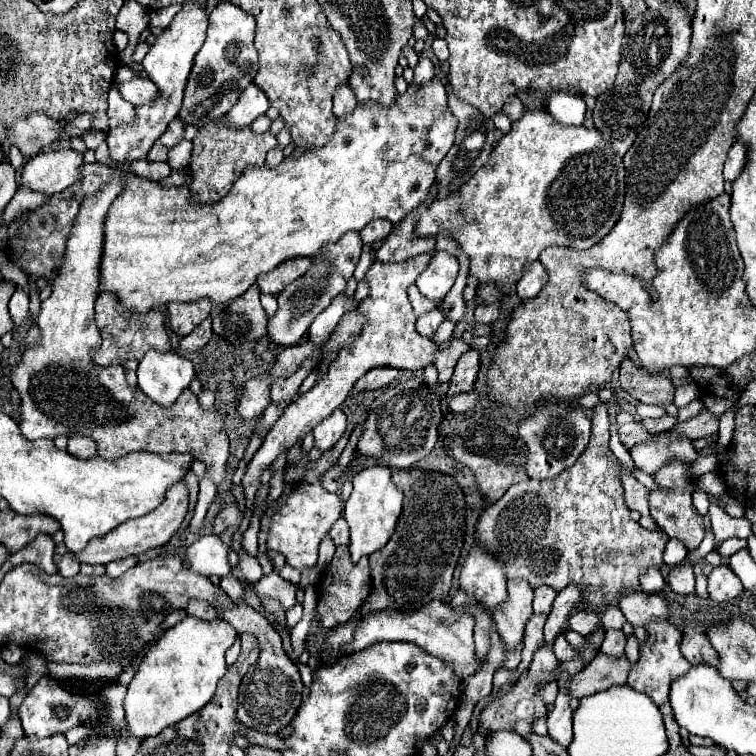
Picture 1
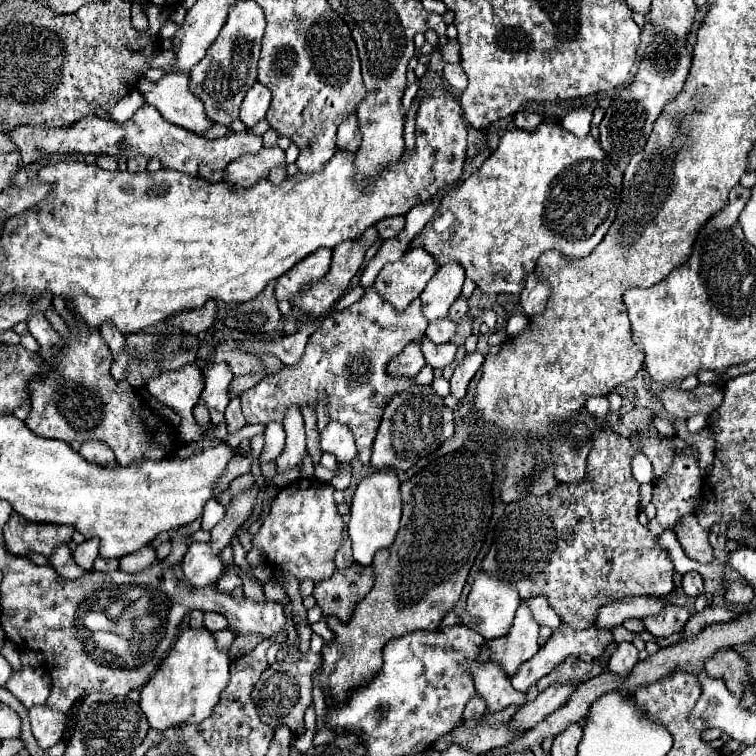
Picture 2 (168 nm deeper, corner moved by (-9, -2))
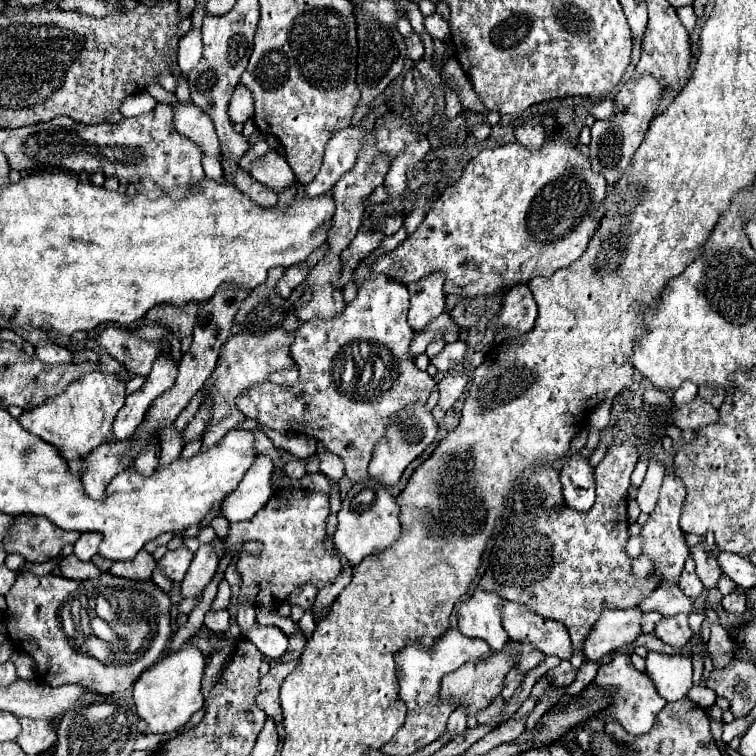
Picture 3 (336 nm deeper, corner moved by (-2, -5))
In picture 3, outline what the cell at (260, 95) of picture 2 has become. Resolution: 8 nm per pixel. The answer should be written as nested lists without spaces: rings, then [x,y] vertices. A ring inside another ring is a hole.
[[[242,84],[236,86],[236,90],[234,90],[234,94],[232,94],[232,100],[230,100],[228,112],[230,112],[232,122],[244,124],[246,120],[252,118],[252,112],[254,112],[252,92],[248,92],[248,88],[244,88]]]

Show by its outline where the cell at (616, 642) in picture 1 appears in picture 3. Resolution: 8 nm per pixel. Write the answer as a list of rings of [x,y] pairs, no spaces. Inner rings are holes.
[[[622,652],[614,654],[614,658],[612,658],[608,664],[600,666],[600,670],[598,670],[598,674],[596,674],[596,684],[602,686],[602,688],[614,688],[614,690],[616,690],[618,698],[614,698],[612,704],[610,704],[604,712],[612,714],[612,716],[622,724],[622,728],[624,728],[626,732],[634,734],[634,736],[646,734],[646,732],[652,728],[656,714],[658,714],[658,712],[664,708],[664,704],[666,704],[666,700],[664,700],[662,696],[658,696],[656,688],[654,688],[654,682],[652,682],[644,672],[638,672],[638,670],[632,666],[630,656],[628,656],[628,654],[622,654]]]

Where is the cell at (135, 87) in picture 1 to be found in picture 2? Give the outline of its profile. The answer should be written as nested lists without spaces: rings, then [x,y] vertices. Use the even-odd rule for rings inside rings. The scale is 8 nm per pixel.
[[[169,73],[155,83],[153,91],[145,93],[149,105],[153,105],[167,121],[185,127],[193,133],[205,133],[213,121],[207,117],[201,99],[191,91],[189,75]]]

